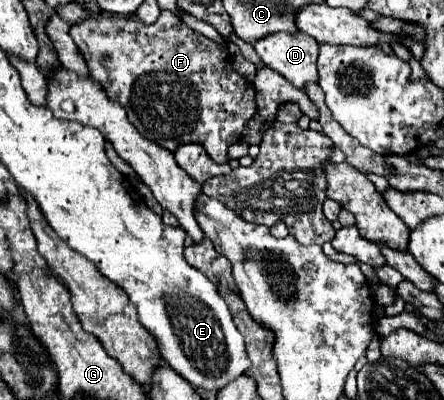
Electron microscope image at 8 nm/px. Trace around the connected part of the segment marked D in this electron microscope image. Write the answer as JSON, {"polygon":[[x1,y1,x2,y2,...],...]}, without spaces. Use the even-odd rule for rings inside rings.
{"polygon":[[279,33,255,43,253,47,267,67,281,73,297,89,303,89,307,81,319,83,317,75,319,43,309,35]]}

